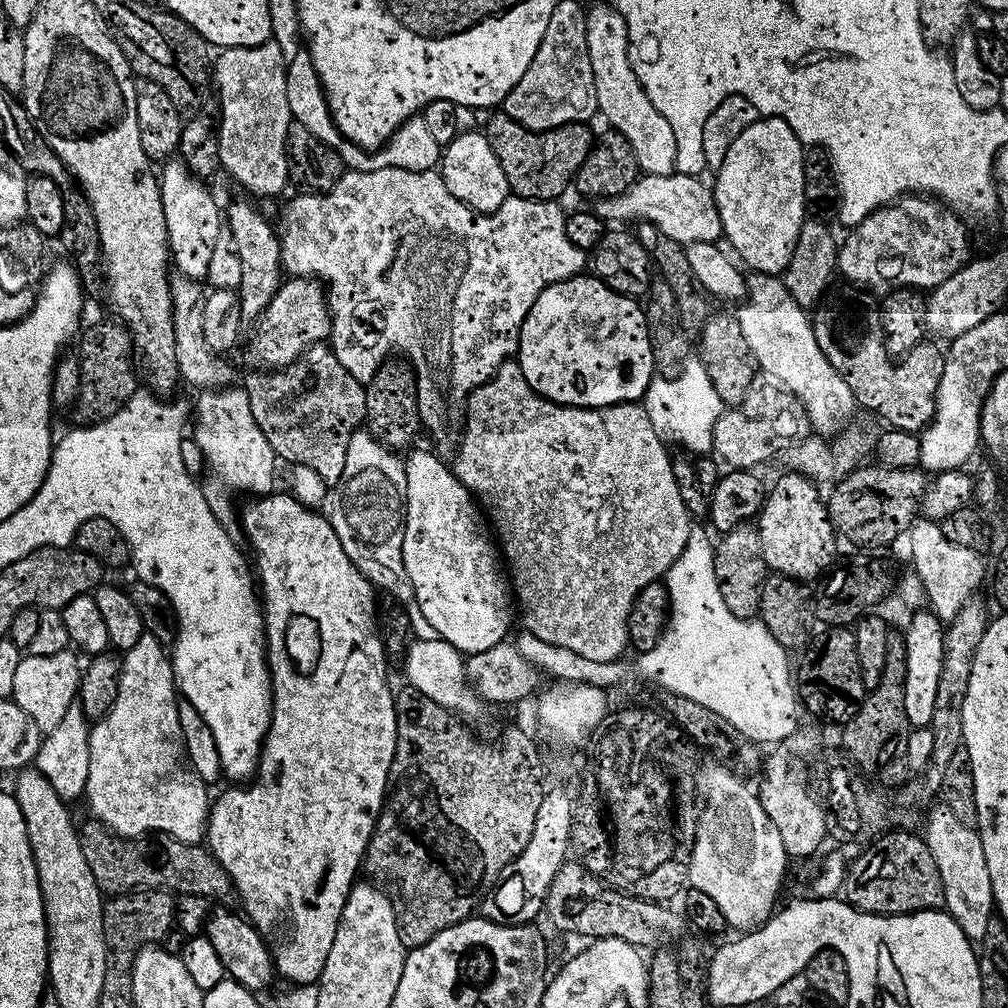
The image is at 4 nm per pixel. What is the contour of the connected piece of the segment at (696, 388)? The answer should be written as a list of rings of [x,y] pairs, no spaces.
[[[690,358],[675,374],[653,375],[650,386],[644,391],[642,401],[654,430],[665,441],[681,444],[681,449],[692,454],[708,454],[713,451],[714,428],[720,418],[722,405],[718,390],[706,374],[706,366],[698,358]]]

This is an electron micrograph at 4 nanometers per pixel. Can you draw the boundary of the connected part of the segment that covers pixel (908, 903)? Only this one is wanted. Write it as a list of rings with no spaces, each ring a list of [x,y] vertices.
[[[889,830],[865,848],[868,849],[853,864],[851,861],[844,873],[842,896],[853,908],[859,912],[873,912],[875,916],[907,916],[910,912],[936,910],[943,905],[942,878],[938,874],[938,866],[934,866],[934,858],[923,835]]]

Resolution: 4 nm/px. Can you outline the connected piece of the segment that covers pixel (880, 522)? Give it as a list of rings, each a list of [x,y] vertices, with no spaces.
[[[879,462],[871,463],[861,463],[841,475],[835,481],[836,489],[829,496],[827,493],[826,507],[837,537],[844,539],[845,536],[850,543],[861,544],[864,548],[880,548],[883,544],[894,543],[900,535],[901,539],[911,529],[924,503],[930,476],[920,466],[887,468]]]

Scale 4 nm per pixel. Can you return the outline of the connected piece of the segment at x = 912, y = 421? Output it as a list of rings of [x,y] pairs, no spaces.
[[[852,292],[838,293],[832,301],[829,299],[827,302],[821,303],[811,313],[810,319],[814,330],[814,338],[826,354],[830,366],[834,366],[834,370],[838,370],[842,382],[846,382],[846,386],[850,386],[857,405],[861,409],[869,408],[870,411],[881,416],[888,428],[897,428],[903,432],[920,434],[935,414],[935,396],[938,394],[938,386],[942,377],[945,353],[939,343],[936,343],[936,345],[925,342],[914,346],[914,350],[910,350],[905,356],[895,360],[888,353],[884,341],[877,301],[871,295]]]

